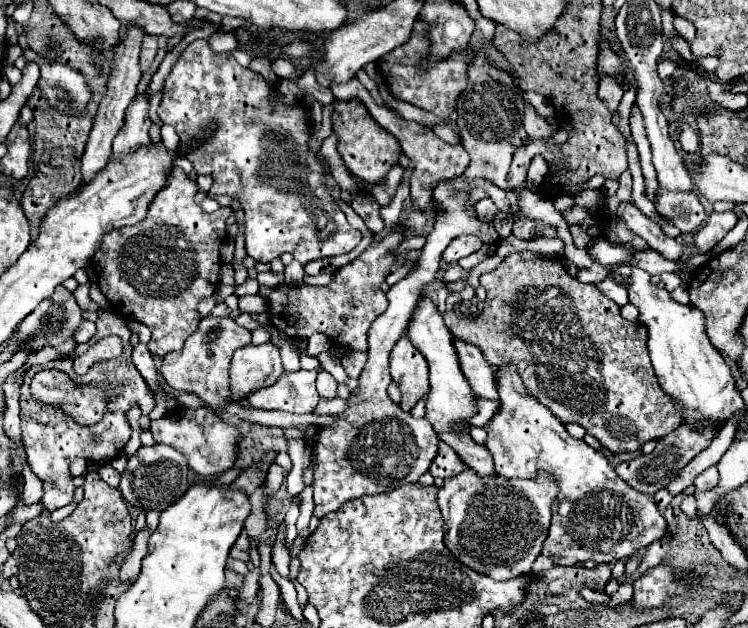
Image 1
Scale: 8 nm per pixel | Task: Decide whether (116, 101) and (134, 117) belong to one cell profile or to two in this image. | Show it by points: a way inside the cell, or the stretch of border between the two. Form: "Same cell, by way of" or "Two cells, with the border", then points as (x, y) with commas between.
Two cells, with the border (112, 155), (112, 145), (121, 126), (124, 124), (126, 109), (133, 101), (135, 94), (138, 94)

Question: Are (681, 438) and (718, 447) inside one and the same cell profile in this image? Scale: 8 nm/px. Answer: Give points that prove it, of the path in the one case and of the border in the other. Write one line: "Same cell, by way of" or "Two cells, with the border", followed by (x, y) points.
Two cells, with the border (665, 488), (695, 456), (699, 455), (699, 452), (702, 452), (711, 444), (718, 431)

